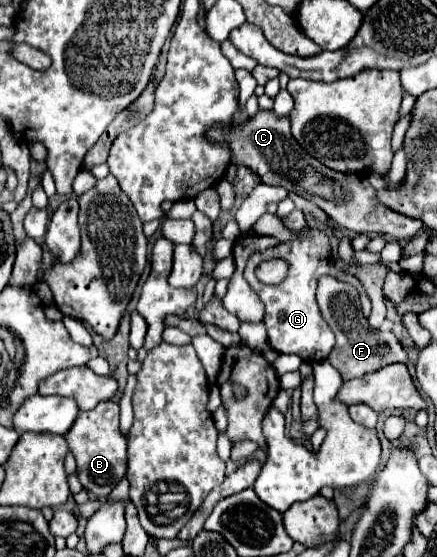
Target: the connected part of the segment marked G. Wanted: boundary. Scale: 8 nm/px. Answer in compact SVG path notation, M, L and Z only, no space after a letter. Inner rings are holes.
M306 227L302 231L298 231L298 237L292 241L284 241L278 243L276 247L270 247L266 251L256 251L250 255L248 265L244 269L244 277L250 283L250 287L260 295L262 303L266 305L266 315L264 315L264 325L268 329L268 341L272 345L272 349L276 349L278 353L294 353L298 357L302 357L306 363L314 363L320 359L326 359L328 353L334 347L334 333L328 327L328 323L322 319L318 303L316 303L316 285L318 285L318 277L330 273L340 277L346 283L352 283L360 297L362 297L362 311L368 317L372 303L370 297L366 295L366 289L362 287L362 283L344 271L338 271L334 267L332 261L332 245L330 239L324 231L316 229L316 227ZM270 257L282 257L290 263L290 275L286 277L286 281L282 285L264 285L256 279L254 269L260 265L260 261L270 259Z

